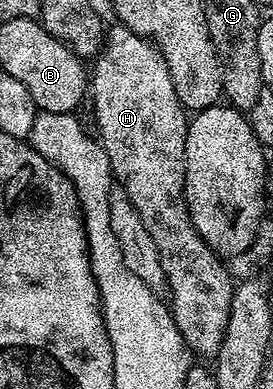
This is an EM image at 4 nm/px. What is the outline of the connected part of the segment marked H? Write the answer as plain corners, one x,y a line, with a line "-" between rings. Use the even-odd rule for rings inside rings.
113,25
108,28
93,65
91,106
97,118
99,142
109,158
114,180
127,193
131,205
139,209
139,217
143,217
143,225
147,225
159,249
159,261
163,261
163,273
169,282
167,299
171,304
175,325
194,356
216,356
227,333
235,279
229,276
225,268
228,266
221,256
210,249
203,237
199,237
189,216
189,206
185,200
185,138
189,125
187,112
175,93
175,85
171,85
167,63
163,61
156,43
135,34
131,29

